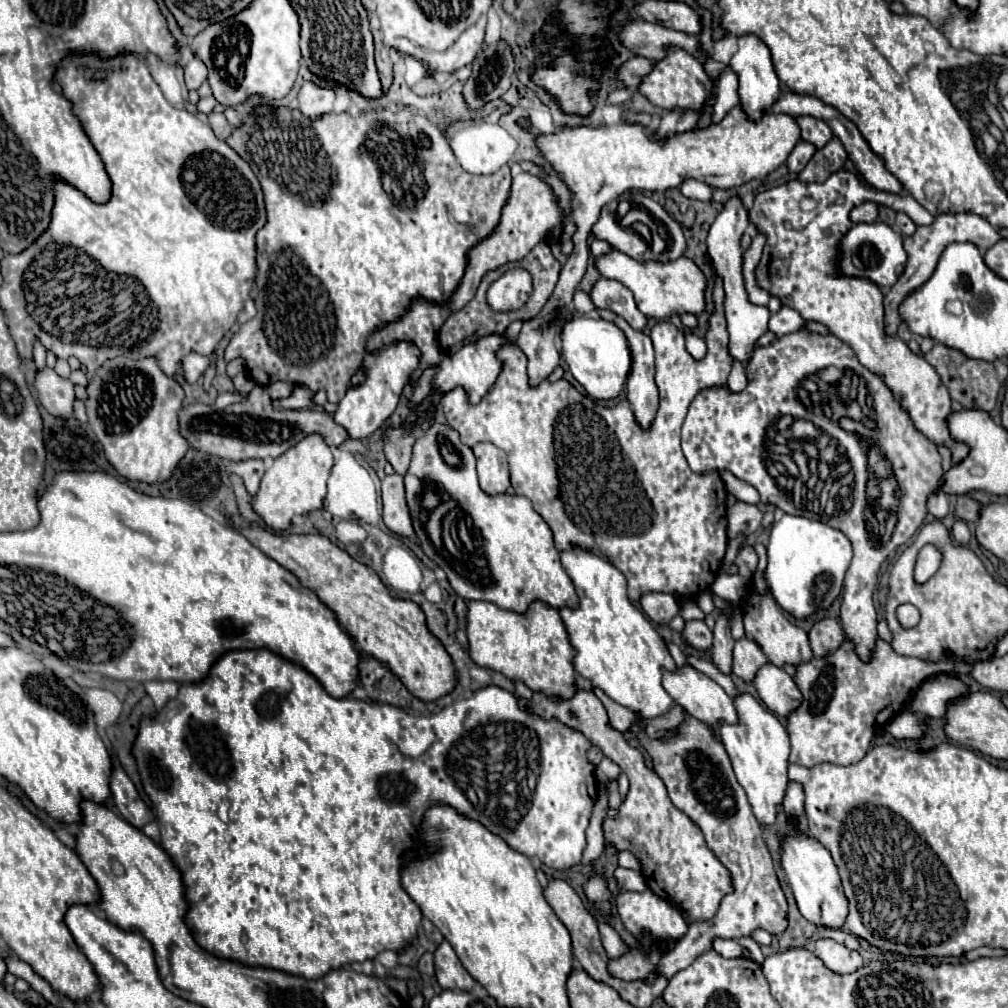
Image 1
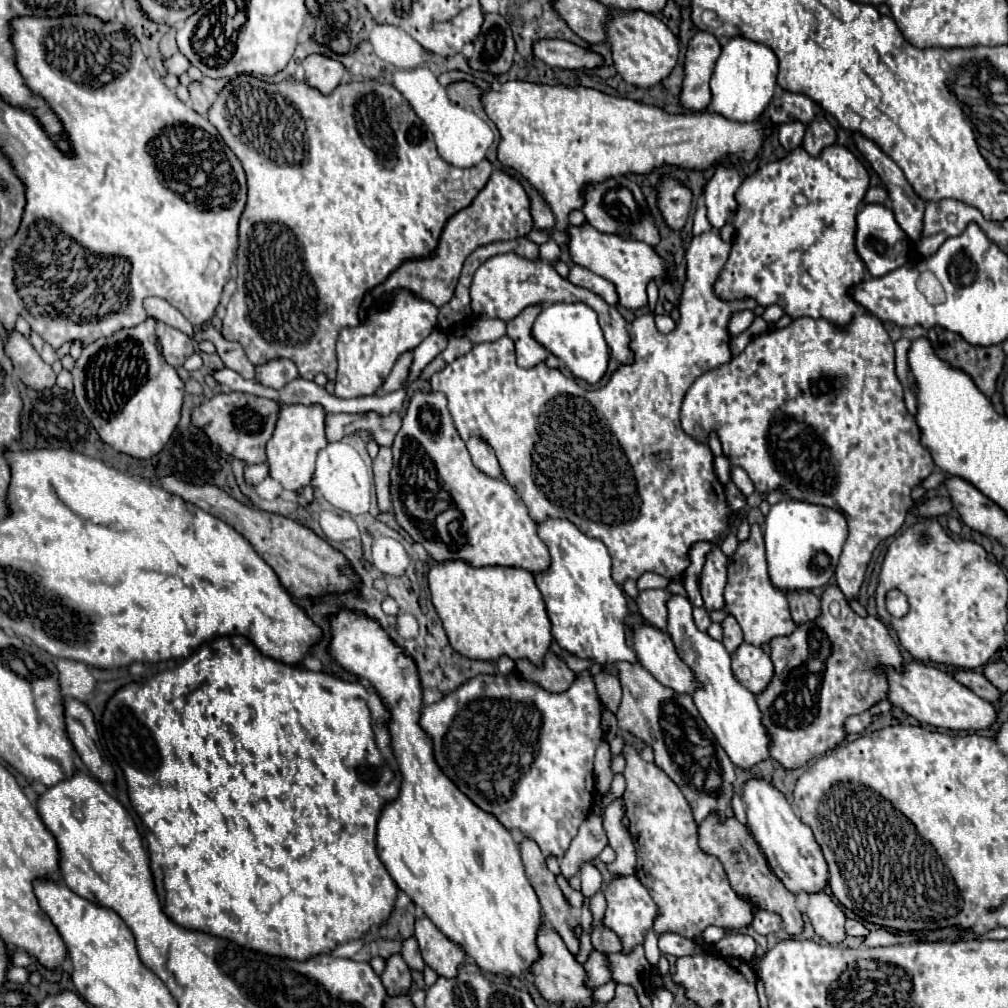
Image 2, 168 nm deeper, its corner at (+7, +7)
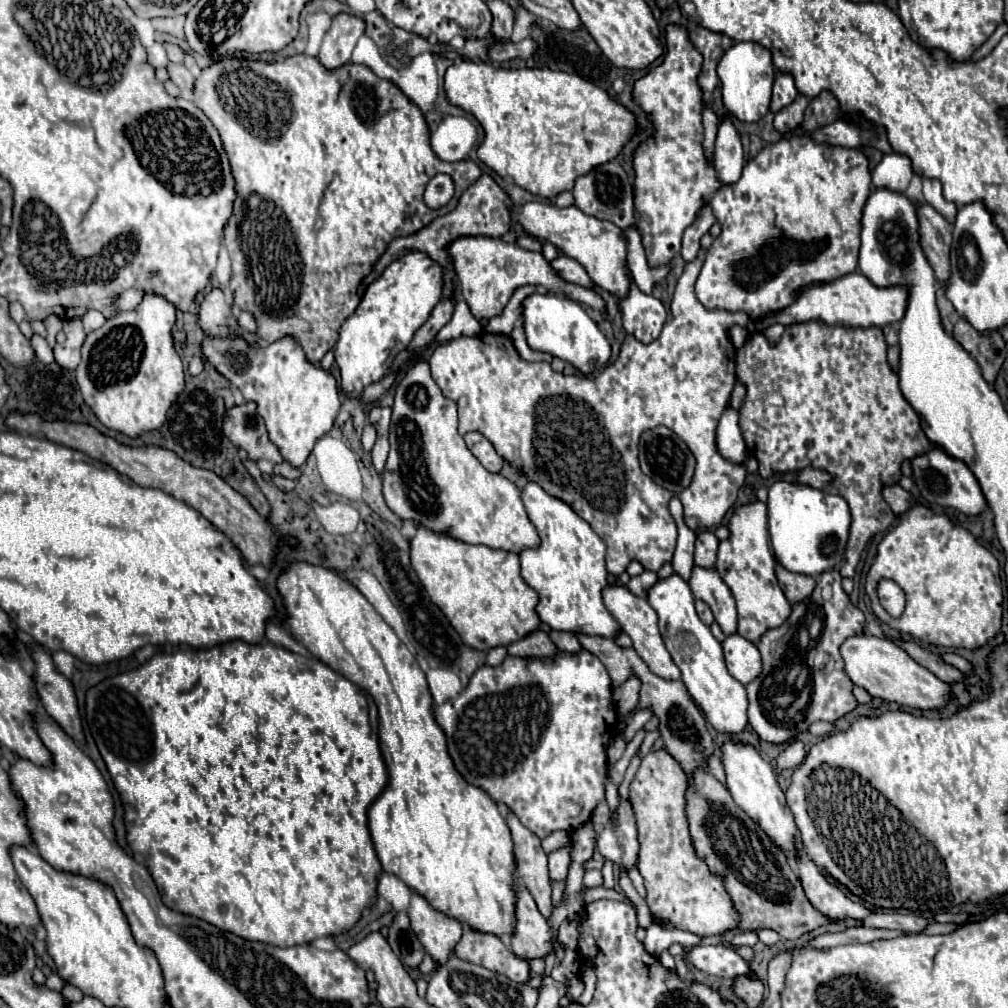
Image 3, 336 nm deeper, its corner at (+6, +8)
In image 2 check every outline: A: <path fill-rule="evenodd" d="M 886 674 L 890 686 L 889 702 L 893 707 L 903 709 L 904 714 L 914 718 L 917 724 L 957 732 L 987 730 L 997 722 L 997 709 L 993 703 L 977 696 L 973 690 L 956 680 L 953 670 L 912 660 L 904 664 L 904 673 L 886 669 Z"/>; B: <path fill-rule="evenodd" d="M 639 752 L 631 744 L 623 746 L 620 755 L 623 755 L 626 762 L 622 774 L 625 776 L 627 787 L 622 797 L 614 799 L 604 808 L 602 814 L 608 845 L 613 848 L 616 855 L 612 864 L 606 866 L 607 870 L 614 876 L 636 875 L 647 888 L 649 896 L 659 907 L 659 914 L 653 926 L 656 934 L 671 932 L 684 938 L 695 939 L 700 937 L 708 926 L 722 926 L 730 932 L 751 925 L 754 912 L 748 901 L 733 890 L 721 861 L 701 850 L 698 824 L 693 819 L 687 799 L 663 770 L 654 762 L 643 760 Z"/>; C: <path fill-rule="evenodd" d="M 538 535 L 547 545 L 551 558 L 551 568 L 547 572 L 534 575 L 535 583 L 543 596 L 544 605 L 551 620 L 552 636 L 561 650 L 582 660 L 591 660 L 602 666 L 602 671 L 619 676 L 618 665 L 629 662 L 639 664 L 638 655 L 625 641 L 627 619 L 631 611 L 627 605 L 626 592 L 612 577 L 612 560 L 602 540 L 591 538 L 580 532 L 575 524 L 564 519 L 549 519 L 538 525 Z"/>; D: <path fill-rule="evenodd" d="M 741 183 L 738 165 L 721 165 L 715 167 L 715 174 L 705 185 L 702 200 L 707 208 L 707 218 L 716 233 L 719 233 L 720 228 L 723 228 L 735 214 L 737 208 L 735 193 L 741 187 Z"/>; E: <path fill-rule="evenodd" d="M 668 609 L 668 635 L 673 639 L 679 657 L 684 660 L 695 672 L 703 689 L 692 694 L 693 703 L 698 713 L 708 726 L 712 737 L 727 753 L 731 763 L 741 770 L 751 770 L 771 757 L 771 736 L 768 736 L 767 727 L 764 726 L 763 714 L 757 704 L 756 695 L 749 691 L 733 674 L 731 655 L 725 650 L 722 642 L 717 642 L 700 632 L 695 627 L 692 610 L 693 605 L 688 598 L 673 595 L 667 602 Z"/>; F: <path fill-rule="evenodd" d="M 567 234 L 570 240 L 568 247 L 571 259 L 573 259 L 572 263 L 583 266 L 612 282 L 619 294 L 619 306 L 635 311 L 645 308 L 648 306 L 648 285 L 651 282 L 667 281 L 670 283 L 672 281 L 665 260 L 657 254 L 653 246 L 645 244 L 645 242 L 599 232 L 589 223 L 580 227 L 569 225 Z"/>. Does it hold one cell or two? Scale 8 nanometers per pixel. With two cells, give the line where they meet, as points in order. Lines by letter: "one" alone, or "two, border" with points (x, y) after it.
A: one
B: two, border (621, 797), (627, 831), (635, 850), (636, 874)
C: one
D: one
E: one
F: one

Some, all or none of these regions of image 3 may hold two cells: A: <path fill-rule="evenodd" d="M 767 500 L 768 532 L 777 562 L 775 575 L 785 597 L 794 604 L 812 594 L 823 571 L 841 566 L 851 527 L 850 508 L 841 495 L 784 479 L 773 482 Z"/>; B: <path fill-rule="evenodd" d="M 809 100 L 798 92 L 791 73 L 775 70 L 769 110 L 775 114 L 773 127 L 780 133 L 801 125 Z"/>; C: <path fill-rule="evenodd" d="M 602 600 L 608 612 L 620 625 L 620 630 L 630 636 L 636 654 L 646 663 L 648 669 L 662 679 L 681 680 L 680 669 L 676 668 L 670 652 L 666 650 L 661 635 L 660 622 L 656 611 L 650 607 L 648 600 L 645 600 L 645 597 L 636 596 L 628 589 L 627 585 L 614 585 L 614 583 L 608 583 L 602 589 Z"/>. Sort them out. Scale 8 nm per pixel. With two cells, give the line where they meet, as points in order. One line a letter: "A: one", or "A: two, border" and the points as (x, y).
A: two, border (777, 562), (789, 570), (809, 574), (815, 579)
B: two, border (798, 92), (788, 104), (774, 113)
C: one

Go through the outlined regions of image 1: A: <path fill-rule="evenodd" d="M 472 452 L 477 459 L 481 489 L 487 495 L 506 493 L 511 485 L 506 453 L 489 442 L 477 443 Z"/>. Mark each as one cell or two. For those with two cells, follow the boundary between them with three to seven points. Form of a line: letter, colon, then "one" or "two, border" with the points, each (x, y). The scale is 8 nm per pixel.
A: one

